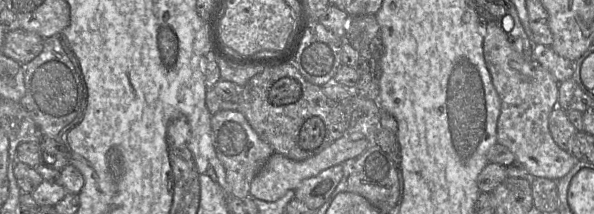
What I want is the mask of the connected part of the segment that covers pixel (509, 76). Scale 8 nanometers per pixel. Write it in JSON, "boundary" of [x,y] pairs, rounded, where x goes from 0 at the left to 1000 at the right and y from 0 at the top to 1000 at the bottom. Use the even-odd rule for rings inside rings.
{"boundary":[[[811,98],[816,126],[813,252],[830,402],[843,467],[837,575],[837,664],[855,692],[889,804],[889,832],[939,846],[973,752],[944,696],[924,612],[924,537],[939,491],[941,388],[899,271],[882,280],[862,220],[852,159],[830,98]]]}

